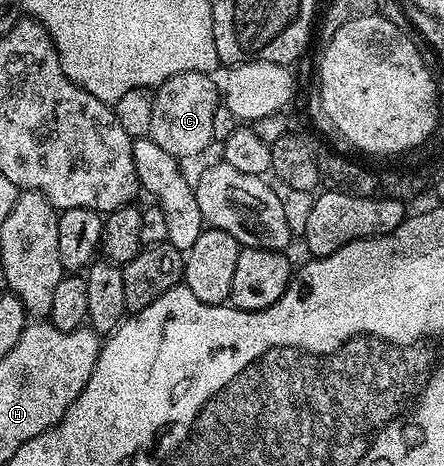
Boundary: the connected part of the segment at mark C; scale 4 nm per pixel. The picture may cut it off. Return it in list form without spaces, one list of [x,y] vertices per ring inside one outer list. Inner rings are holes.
[[[189,70],[177,73],[155,89],[148,117],[151,121],[148,137],[169,155],[187,160],[213,145],[213,117],[220,104],[220,88],[214,80],[211,75]]]

